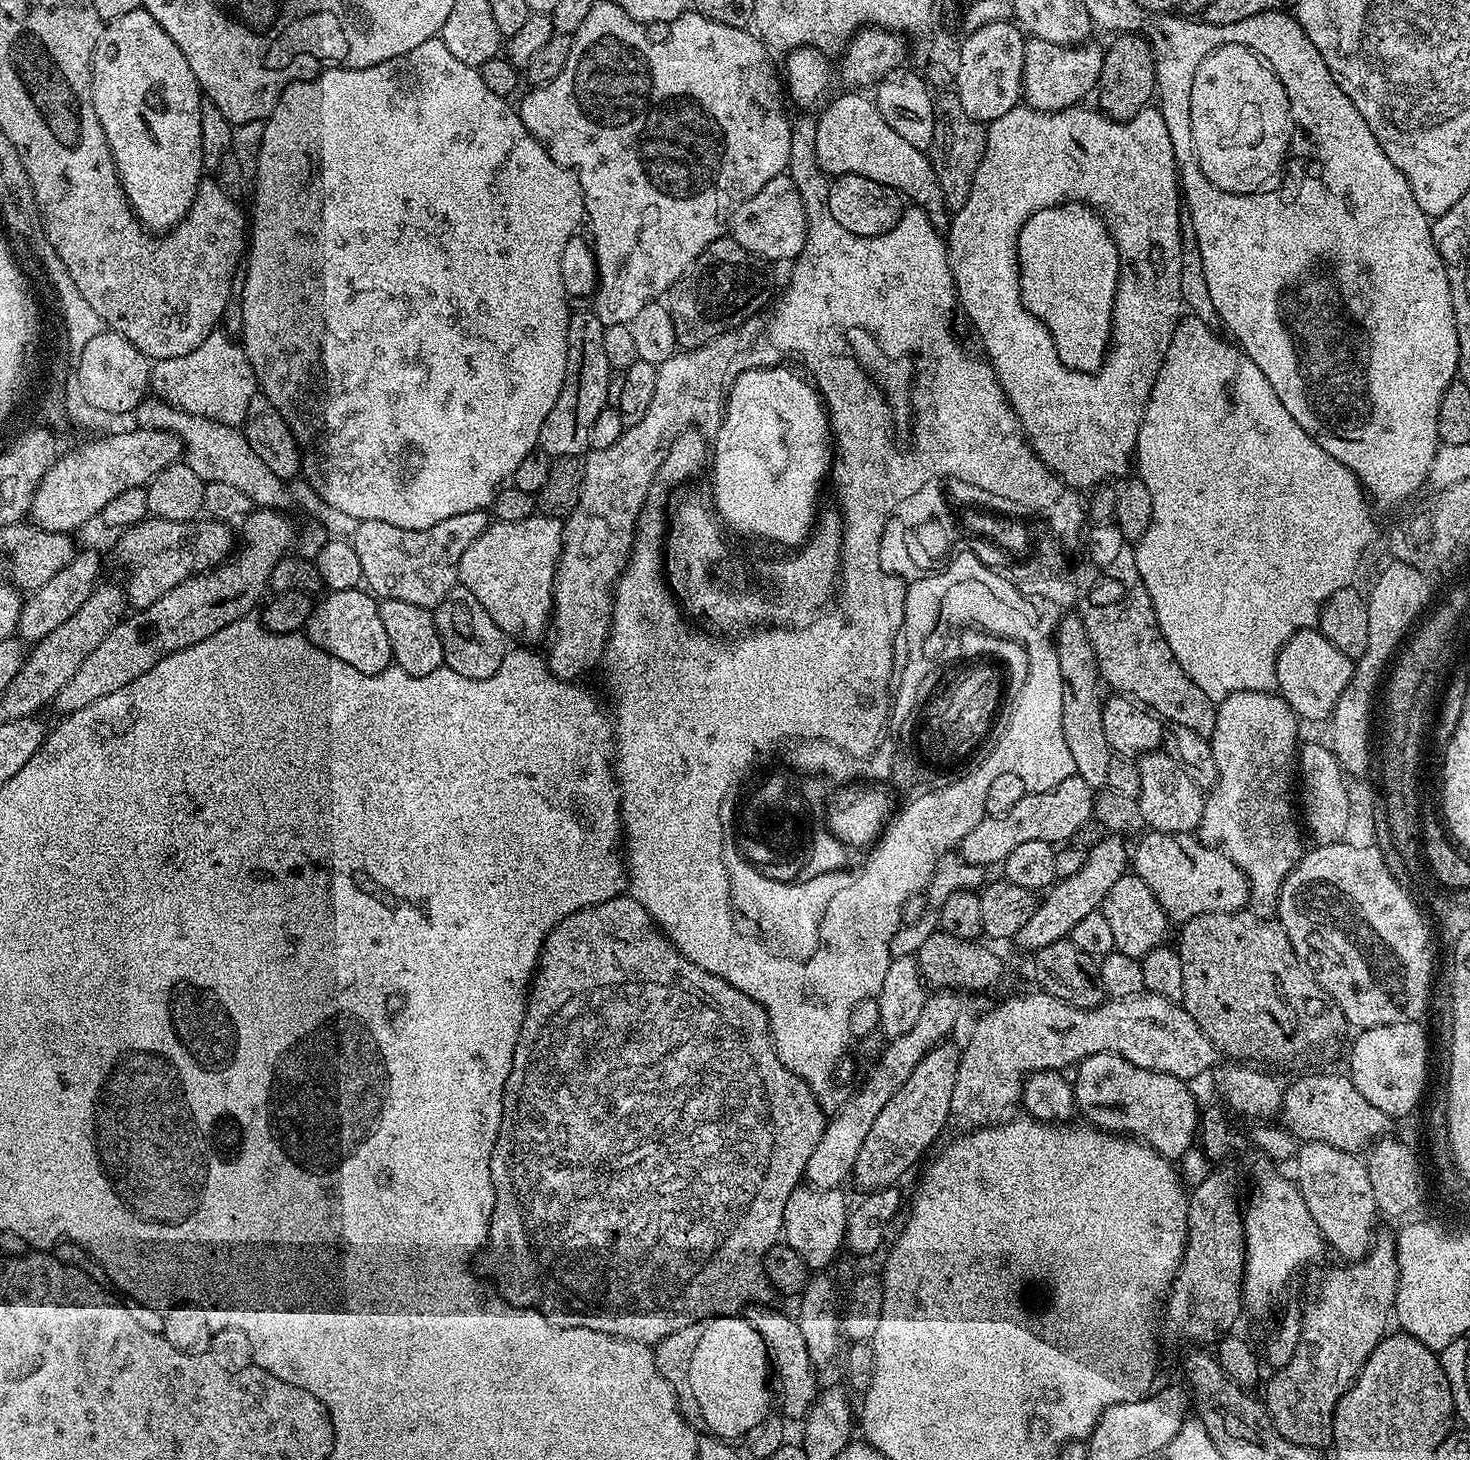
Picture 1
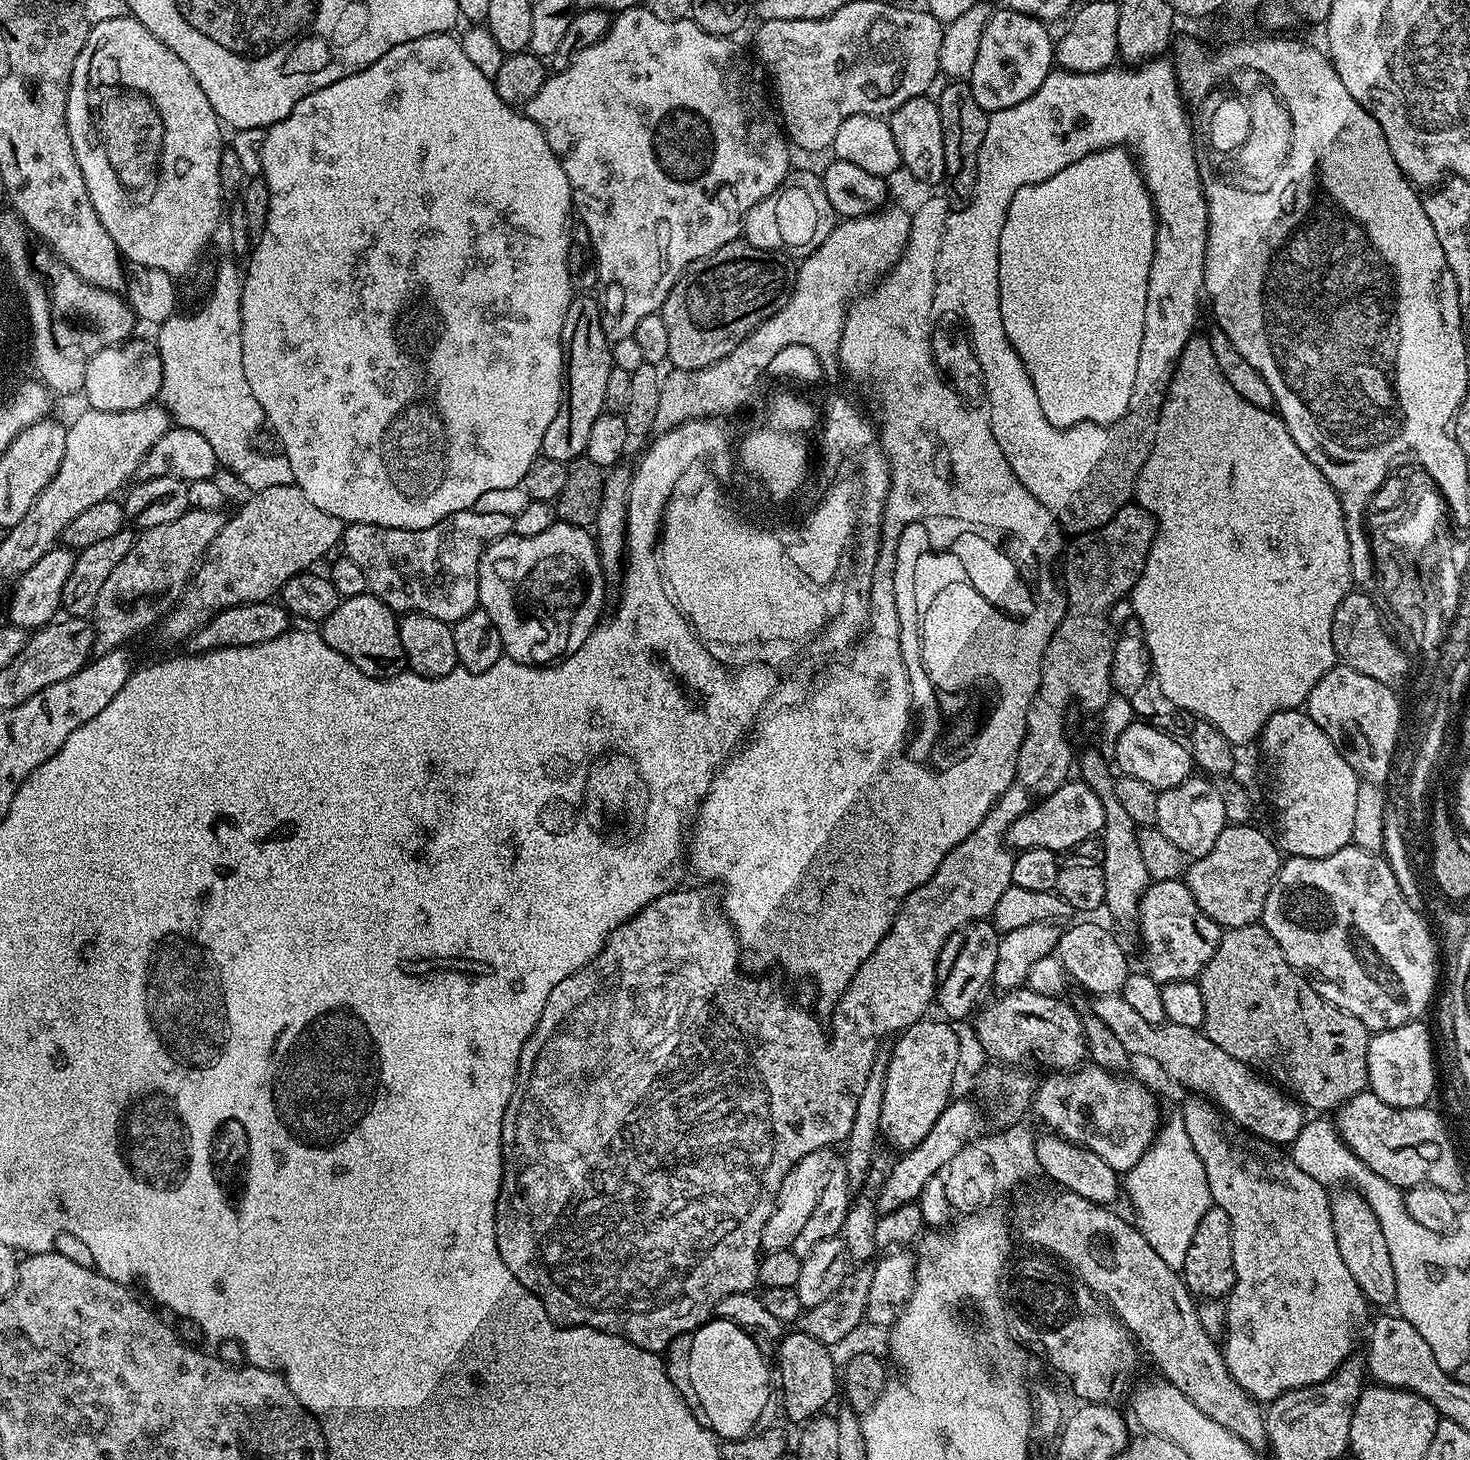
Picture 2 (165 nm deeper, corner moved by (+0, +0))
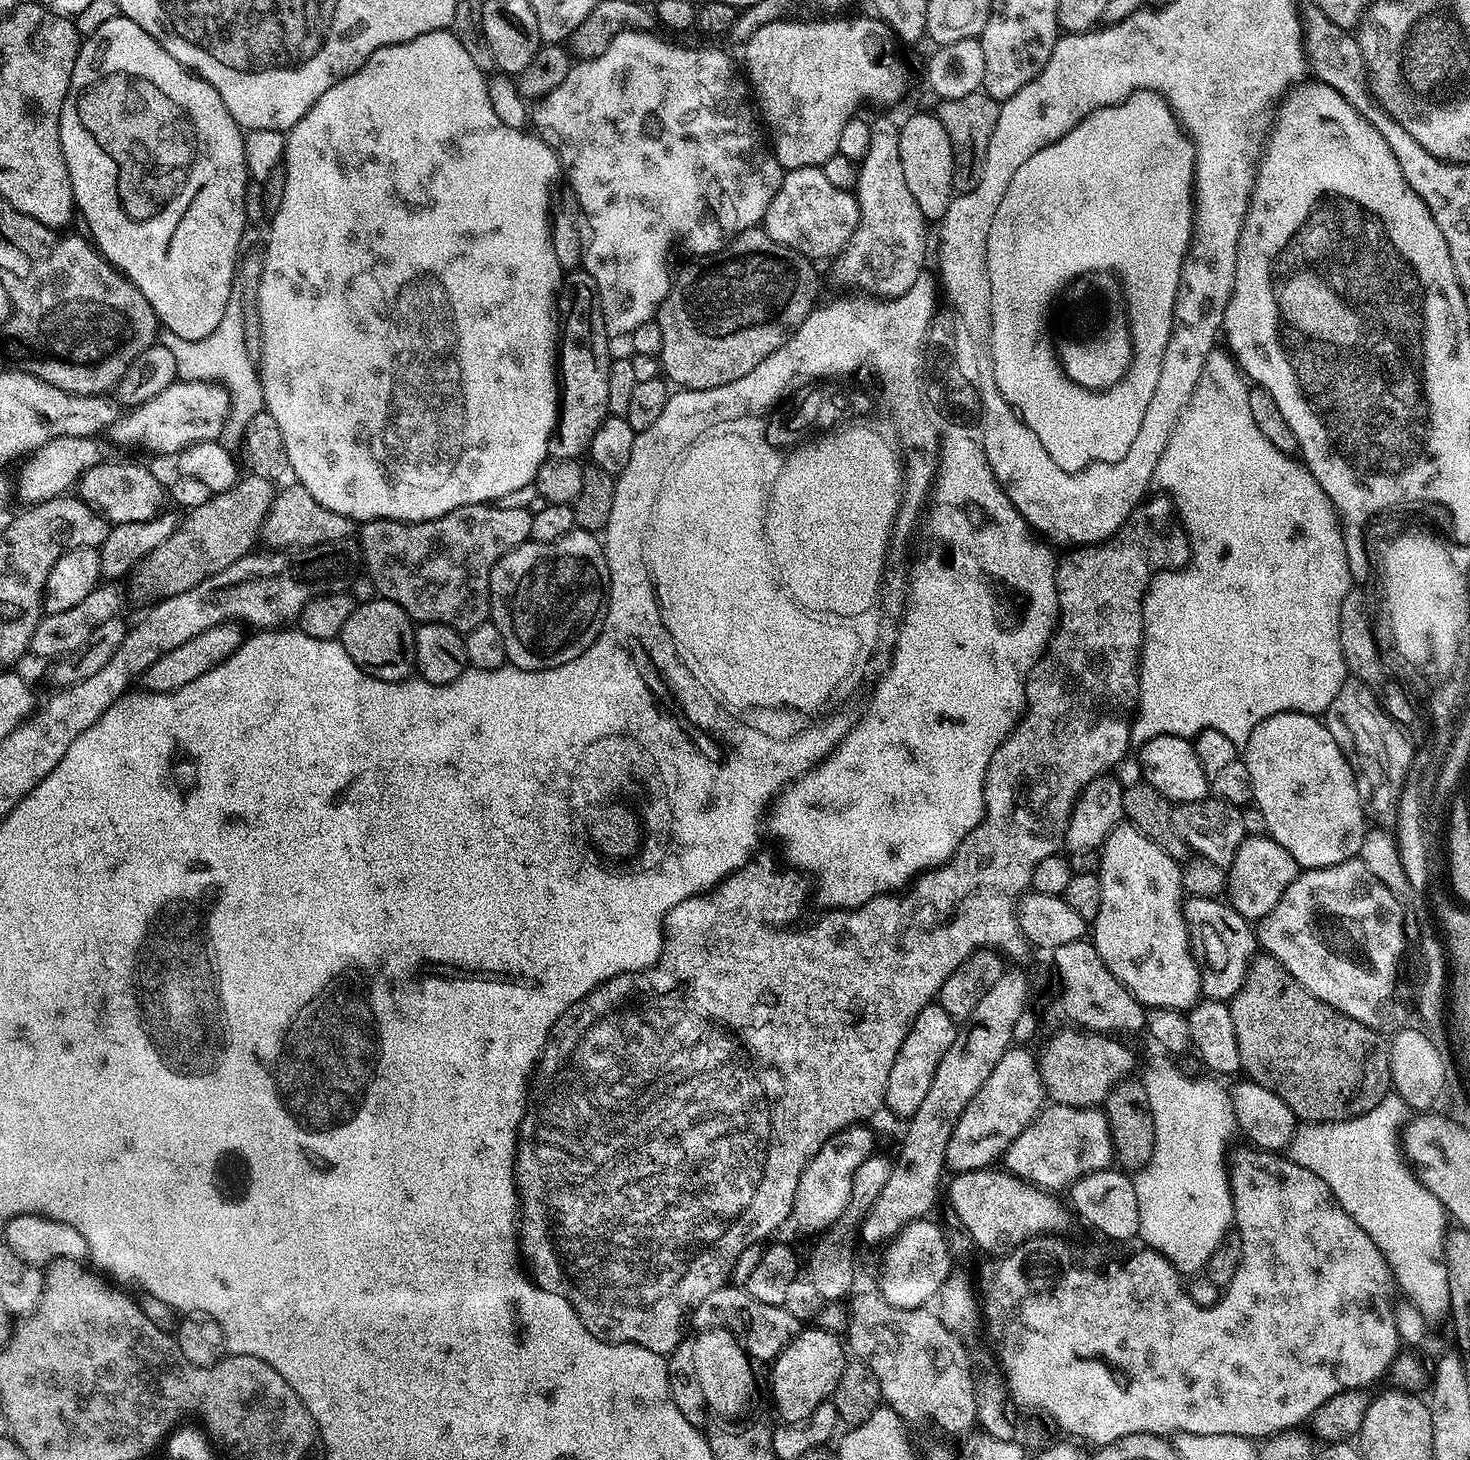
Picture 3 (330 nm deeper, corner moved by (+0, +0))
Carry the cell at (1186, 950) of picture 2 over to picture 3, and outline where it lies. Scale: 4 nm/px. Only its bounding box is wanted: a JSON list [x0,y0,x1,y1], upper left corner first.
[1184,897,1258,1001]

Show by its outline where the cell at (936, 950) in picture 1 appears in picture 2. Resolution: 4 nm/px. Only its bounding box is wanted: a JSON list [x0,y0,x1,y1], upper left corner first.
[974,986,1085,1070]

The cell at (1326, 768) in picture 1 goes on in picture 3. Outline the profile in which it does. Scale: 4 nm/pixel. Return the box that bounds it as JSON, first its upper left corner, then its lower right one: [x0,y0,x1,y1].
[1242,712,1366,869]

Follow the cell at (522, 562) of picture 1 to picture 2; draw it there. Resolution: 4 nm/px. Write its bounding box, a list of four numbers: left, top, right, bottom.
[478,522,606,666]

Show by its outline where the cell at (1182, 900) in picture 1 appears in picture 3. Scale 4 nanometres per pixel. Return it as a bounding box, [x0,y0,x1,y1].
[1227,836,1302,922]

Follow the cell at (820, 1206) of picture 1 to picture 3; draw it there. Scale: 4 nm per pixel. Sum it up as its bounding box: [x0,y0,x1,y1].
[790,1123,876,1230]

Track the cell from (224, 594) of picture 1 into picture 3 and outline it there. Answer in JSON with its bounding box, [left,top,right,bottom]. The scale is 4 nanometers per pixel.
[262,483,354,550]

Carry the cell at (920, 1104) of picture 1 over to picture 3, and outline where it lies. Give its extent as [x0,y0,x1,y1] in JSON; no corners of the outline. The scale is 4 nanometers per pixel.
[884,1002,957,1118]

